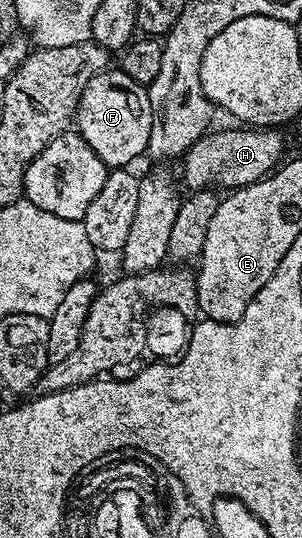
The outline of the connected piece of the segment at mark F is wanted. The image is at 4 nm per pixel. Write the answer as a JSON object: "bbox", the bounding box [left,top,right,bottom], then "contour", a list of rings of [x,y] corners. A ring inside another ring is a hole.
{"bbox":[75,68,152,168],"contour":[[[119,68],[91,76],[77,105],[75,130],[109,168],[125,168],[149,149],[152,128],[151,100],[146,87],[139,85]]]}

